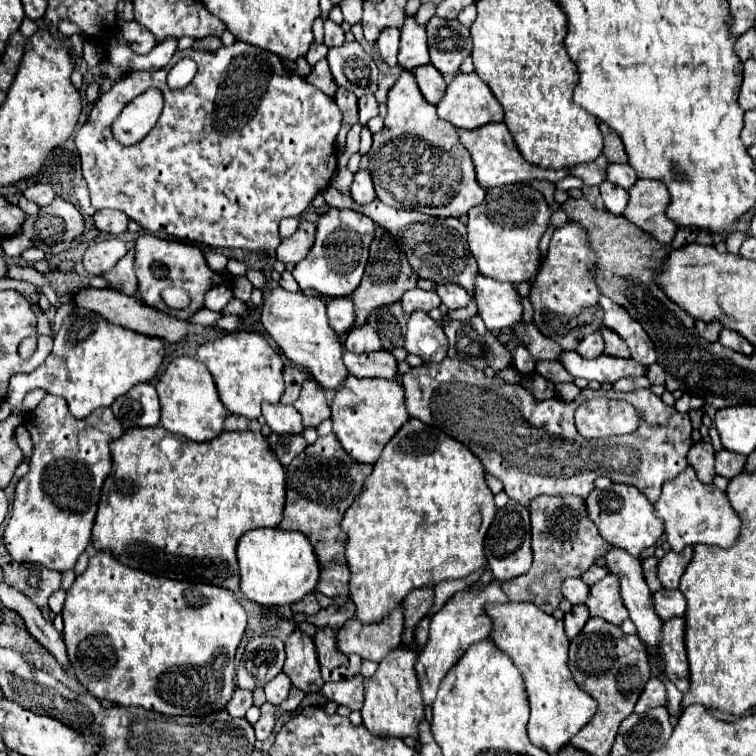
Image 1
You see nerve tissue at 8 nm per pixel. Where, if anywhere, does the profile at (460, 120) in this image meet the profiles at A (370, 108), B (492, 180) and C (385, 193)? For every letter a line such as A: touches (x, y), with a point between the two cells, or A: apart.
A: apart
B: touches (479, 127)
C: touches (443, 119)

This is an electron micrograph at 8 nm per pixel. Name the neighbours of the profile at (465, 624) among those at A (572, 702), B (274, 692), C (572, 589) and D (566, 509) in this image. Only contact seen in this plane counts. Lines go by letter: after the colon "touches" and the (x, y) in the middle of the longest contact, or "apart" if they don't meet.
A: touches (489, 616)
B: apart
C: apart
D: touches (504, 593)

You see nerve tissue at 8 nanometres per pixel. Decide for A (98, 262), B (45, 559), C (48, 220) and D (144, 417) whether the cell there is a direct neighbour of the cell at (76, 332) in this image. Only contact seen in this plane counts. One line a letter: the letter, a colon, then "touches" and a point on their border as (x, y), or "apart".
A: apart
B: touches (69, 409)
C: apart
D: touches (128, 390)

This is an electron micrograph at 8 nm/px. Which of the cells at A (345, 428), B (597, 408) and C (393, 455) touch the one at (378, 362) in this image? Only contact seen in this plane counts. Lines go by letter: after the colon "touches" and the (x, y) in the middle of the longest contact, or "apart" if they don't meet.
A: touches (373, 377)
B: apart
C: apart

